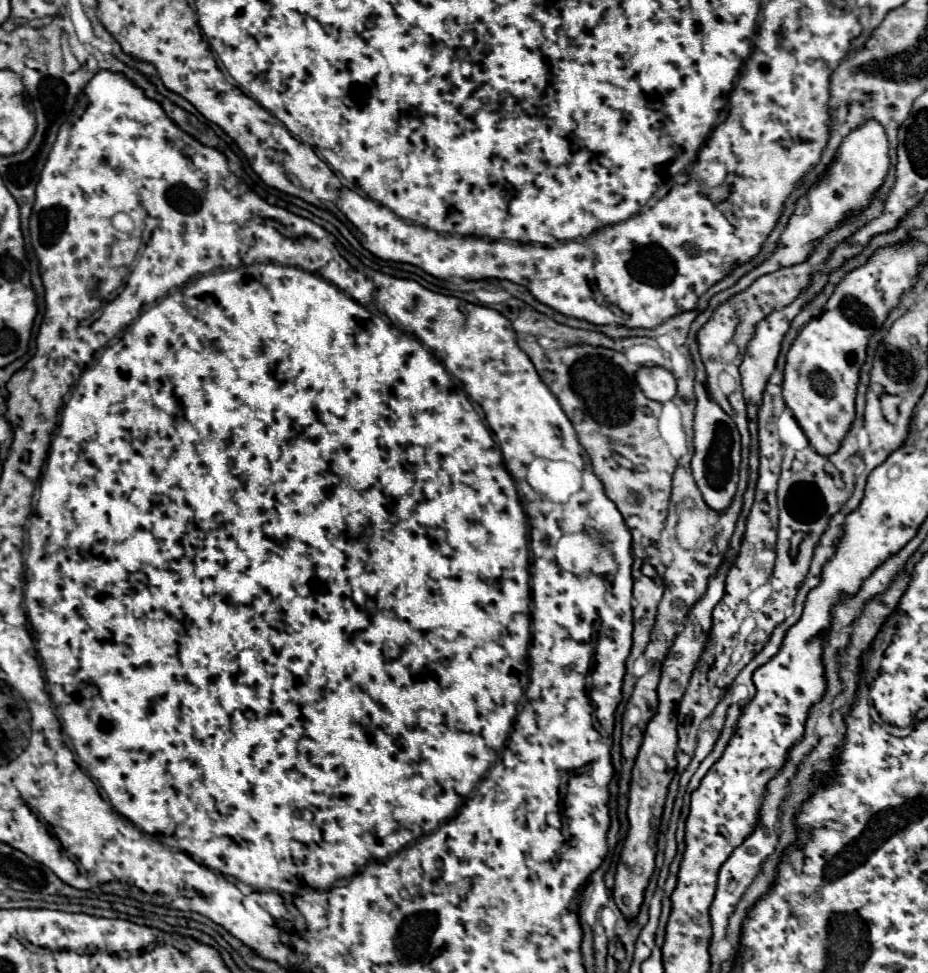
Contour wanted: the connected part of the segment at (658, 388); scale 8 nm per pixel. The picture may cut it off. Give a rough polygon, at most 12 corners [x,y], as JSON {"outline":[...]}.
{"outline":[[660,366],[636,374],[650,400],[668,402],[676,394],[676,380]]}

